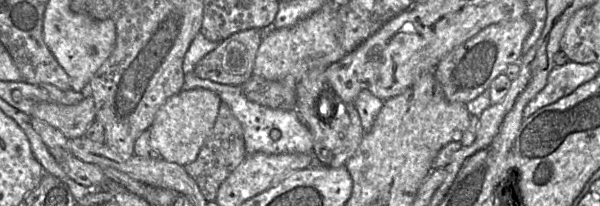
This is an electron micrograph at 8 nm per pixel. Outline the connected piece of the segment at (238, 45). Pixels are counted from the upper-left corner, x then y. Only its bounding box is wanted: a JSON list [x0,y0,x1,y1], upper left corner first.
[194,28,262,87]

